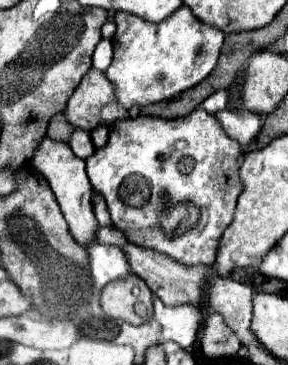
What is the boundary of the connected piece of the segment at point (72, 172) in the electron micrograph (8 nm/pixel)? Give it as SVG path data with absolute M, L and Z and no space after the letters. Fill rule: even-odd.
M44 138L40 148L34 152L30 164L32 164L32 168L36 168L40 174L46 176L46 180L62 208L62 214L70 226L70 234L74 236L74 240L80 246L88 246L88 240L96 240L96 228L100 228L100 226L94 216L92 186L86 176L86 170L84 170L84 166L86 166L84 160L80 160L78 156L72 156L72 150L68 148L68 144Z

